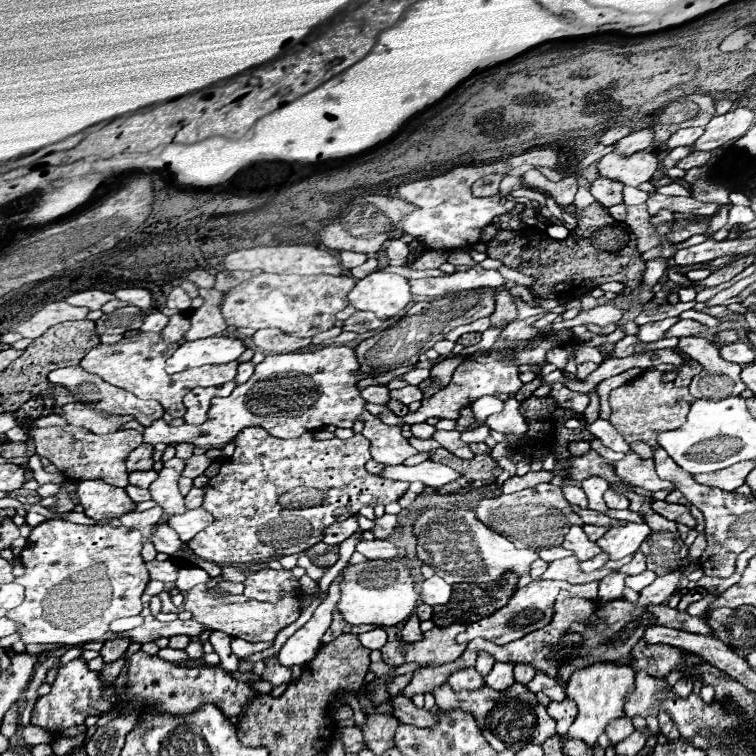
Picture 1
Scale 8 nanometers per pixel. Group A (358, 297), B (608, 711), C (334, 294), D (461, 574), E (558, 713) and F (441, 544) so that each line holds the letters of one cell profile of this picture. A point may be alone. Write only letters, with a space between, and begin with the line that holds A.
A
B
C
D F
E

